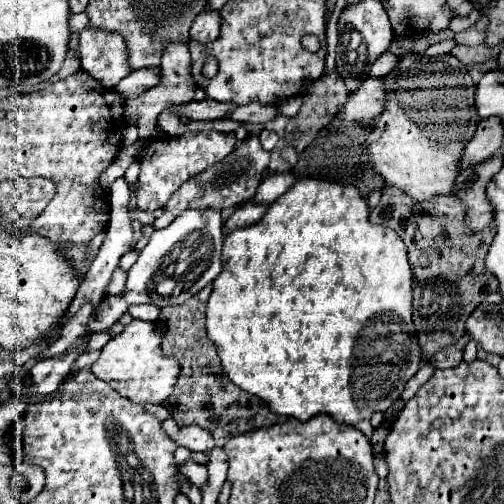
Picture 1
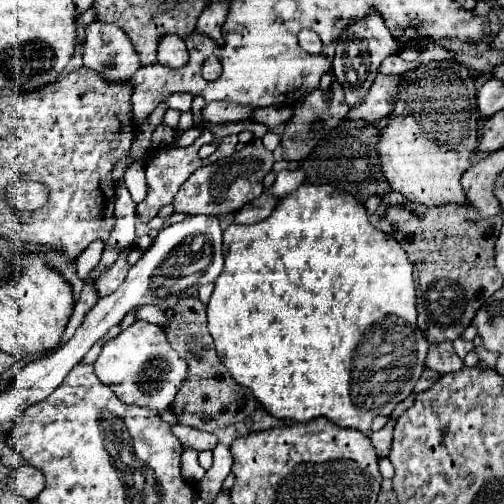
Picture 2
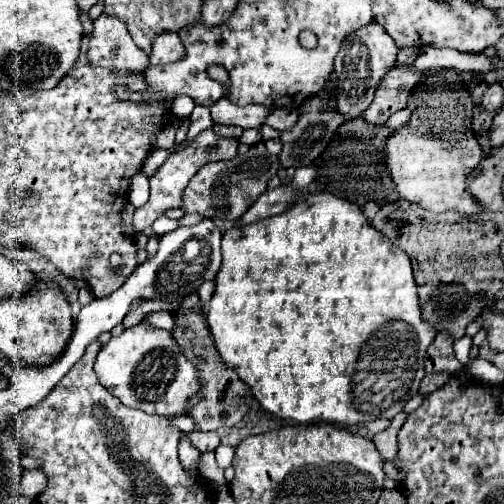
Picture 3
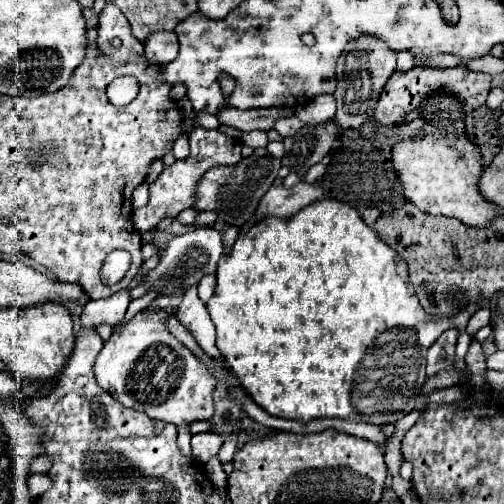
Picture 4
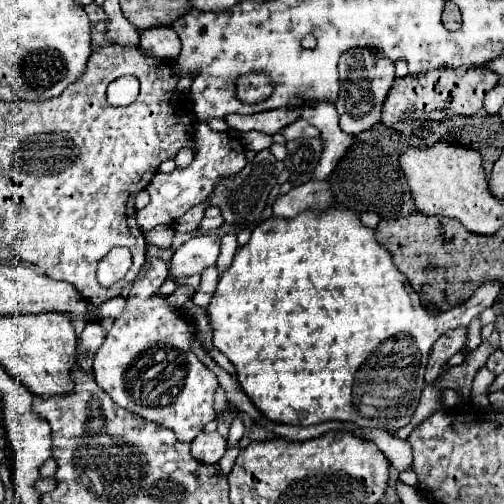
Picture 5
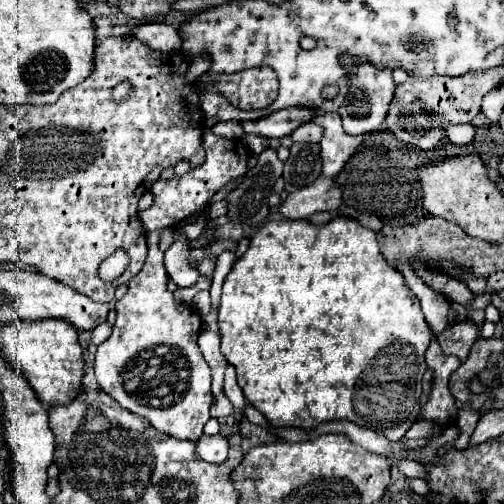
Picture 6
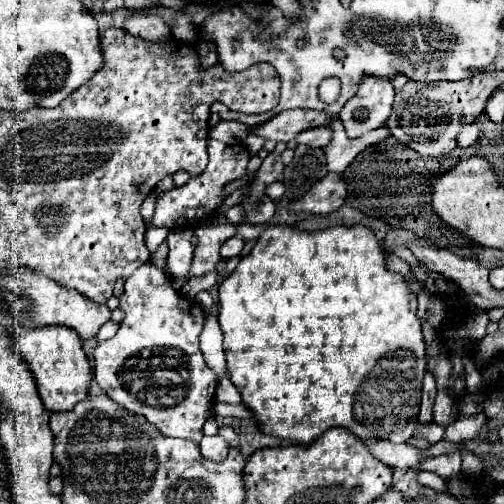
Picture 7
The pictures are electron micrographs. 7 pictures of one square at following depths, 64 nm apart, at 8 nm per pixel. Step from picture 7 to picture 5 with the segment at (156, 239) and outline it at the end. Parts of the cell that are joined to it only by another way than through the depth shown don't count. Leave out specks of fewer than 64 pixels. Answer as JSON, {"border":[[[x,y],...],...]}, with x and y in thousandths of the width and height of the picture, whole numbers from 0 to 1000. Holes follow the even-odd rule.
{"border":[[[306,512],[290,524],[294,540],[262,560],[246,619],[226,635],[226,647],[187,706],[187,750],[238,810],[337,849],[357,877],[377,877],[429,829],[421,798],[433,750],[381,698],[381,679],[389,675],[381,639],[317,583],[317,567],[333,552],[329,520]]]}

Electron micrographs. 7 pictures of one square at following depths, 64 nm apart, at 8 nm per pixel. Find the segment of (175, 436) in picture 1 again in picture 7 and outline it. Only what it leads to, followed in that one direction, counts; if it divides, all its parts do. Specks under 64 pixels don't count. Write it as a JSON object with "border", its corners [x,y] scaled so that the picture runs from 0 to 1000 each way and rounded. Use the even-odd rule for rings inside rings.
{"border":[[[433,861],[429,865],[405,865],[397,877],[401,905],[413,913],[425,913],[425,917],[440,917],[452,905],[452,889],[456,889],[452,877]]]}

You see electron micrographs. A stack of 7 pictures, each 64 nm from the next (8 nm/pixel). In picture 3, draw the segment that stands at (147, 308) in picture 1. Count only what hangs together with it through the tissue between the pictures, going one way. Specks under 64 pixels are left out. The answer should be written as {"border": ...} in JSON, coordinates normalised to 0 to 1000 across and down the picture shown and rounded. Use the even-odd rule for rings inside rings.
{"border":[[[306,619],[290,631],[298,643],[313,647],[313,651],[325,651],[333,659],[341,659],[341,651],[349,647],[349,635],[345,635],[345,623],[341,619]]]}

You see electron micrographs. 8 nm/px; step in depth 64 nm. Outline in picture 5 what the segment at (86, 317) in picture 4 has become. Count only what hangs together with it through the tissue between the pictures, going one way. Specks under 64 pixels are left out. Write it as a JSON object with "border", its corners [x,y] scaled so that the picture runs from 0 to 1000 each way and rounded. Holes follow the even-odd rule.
{"border":[[[230,587],[230,591],[222,591],[222,595],[206,599],[206,603],[198,603],[198,607],[194,607],[194,623],[190,623],[190,627],[194,627],[194,631],[206,631],[206,627],[230,631],[242,615],[246,615],[246,591]]]}

